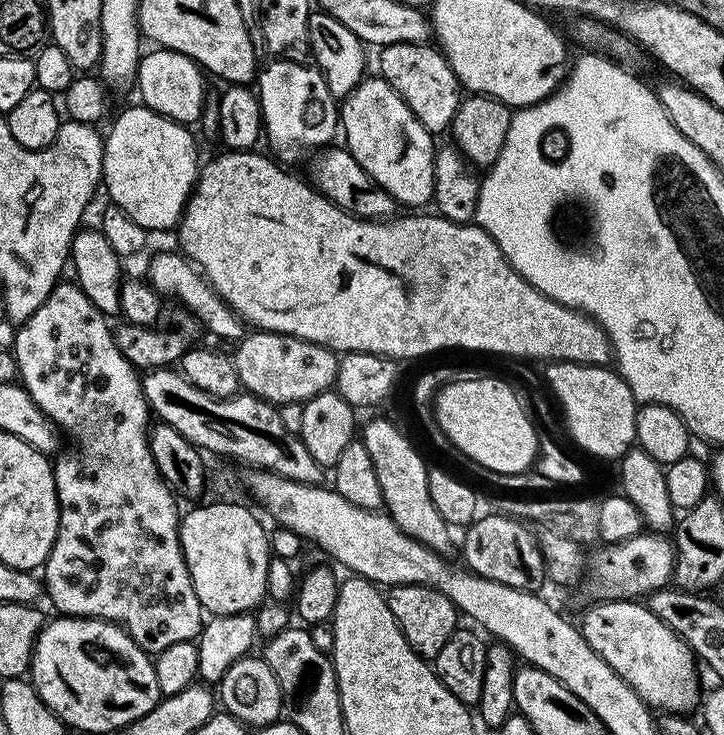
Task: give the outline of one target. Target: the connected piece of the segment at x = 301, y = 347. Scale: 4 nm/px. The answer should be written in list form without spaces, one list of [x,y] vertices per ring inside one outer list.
[[[252,330],[235,345],[234,359],[241,389],[247,395],[257,396],[267,404],[281,405],[290,402],[303,404],[335,385],[340,361],[332,349],[287,336],[281,332]]]

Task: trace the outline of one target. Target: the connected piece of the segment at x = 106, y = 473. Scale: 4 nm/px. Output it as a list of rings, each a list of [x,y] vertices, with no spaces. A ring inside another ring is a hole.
[[[61,282],[56,285],[50,298],[46,298],[46,302],[42,302],[42,306],[38,306],[34,314],[30,314],[28,321],[15,329],[14,355],[19,383],[30,394],[30,398],[34,398],[38,410],[42,410],[42,414],[46,414],[46,418],[50,418],[67,439],[69,436],[73,446],[76,447],[73,452],[68,452],[65,456],[57,455],[52,469],[60,507],[60,521],[58,534],[54,538],[54,546],[42,565],[42,573],[44,572],[42,584],[46,589],[46,596],[48,592],[53,606],[57,608],[55,611],[62,616],[85,616],[88,620],[108,620],[124,629],[130,638],[134,638],[136,645],[149,654],[166,650],[166,646],[175,646],[178,642],[195,641],[206,623],[206,616],[198,602],[198,594],[194,594],[194,586],[190,582],[190,570],[186,566],[186,558],[182,550],[180,541],[182,512],[181,509],[176,509],[177,497],[168,483],[160,477],[160,471],[152,457],[150,419],[148,420],[150,409],[148,400],[144,396],[141,373],[132,367],[132,363],[122,354],[122,350],[118,350],[114,328],[109,317],[100,312],[98,306],[94,306],[94,302],[86,298],[86,294],[82,294],[82,290],[75,282],[68,282],[68,284]]]

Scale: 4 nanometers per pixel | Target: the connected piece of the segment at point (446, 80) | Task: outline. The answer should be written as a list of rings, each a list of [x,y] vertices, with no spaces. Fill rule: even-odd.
[[[391,44],[379,49],[378,55],[379,75],[397,92],[402,102],[406,102],[414,118],[418,118],[418,122],[422,122],[424,129],[430,133],[447,133],[462,103],[462,89],[459,78],[454,70],[450,70],[439,47],[428,44]]]

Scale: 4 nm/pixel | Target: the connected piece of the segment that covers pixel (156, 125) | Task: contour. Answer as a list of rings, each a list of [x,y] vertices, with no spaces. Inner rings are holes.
[[[137,106],[118,113],[108,136],[106,132],[103,137],[103,191],[108,191],[111,203],[130,214],[149,233],[175,229],[196,187],[196,140],[188,132],[191,131],[185,125]]]

